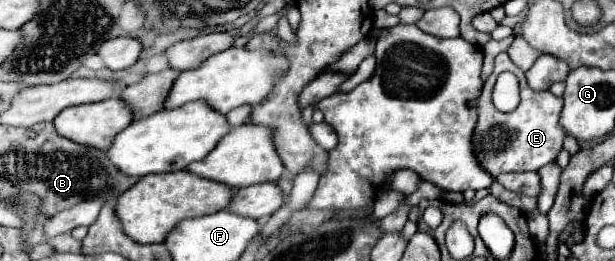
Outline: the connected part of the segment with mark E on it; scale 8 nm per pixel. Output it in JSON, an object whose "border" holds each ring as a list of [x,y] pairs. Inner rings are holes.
{"border":[[[500,53],[494,59],[494,71],[488,77],[488,81],[484,83],[482,95],[480,99],[474,103],[478,107],[478,125],[474,129],[474,149],[476,149],[476,157],[482,163],[482,167],[488,169],[488,173],[492,173],[494,177],[498,177],[500,173],[524,173],[524,171],[538,171],[540,167],[556,161],[560,149],[562,149],[562,141],[566,137],[566,133],[562,133],[562,129],[558,129],[558,117],[562,111],[562,99],[552,95],[550,91],[542,91],[542,93],[534,93],[528,85],[526,85],[526,77],[524,71],[518,69],[508,53]],[[504,71],[510,71],[518,77],[520,81],[520,105],[512,111],[512,113],[500,113],[498,109],[494,109],[492,105],[492,89],[496,83],[496,77]]]}

